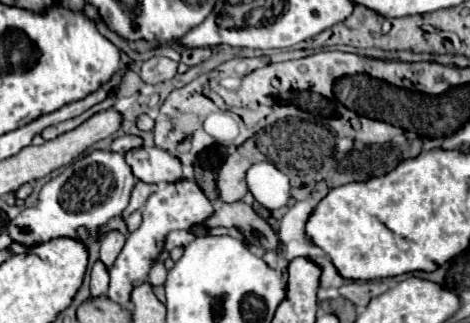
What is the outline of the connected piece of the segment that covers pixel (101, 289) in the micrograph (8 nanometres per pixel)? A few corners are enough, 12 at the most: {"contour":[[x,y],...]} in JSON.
{"contour":[[101,261],[93,265],[91,297],[109,289],[109,273]]}

